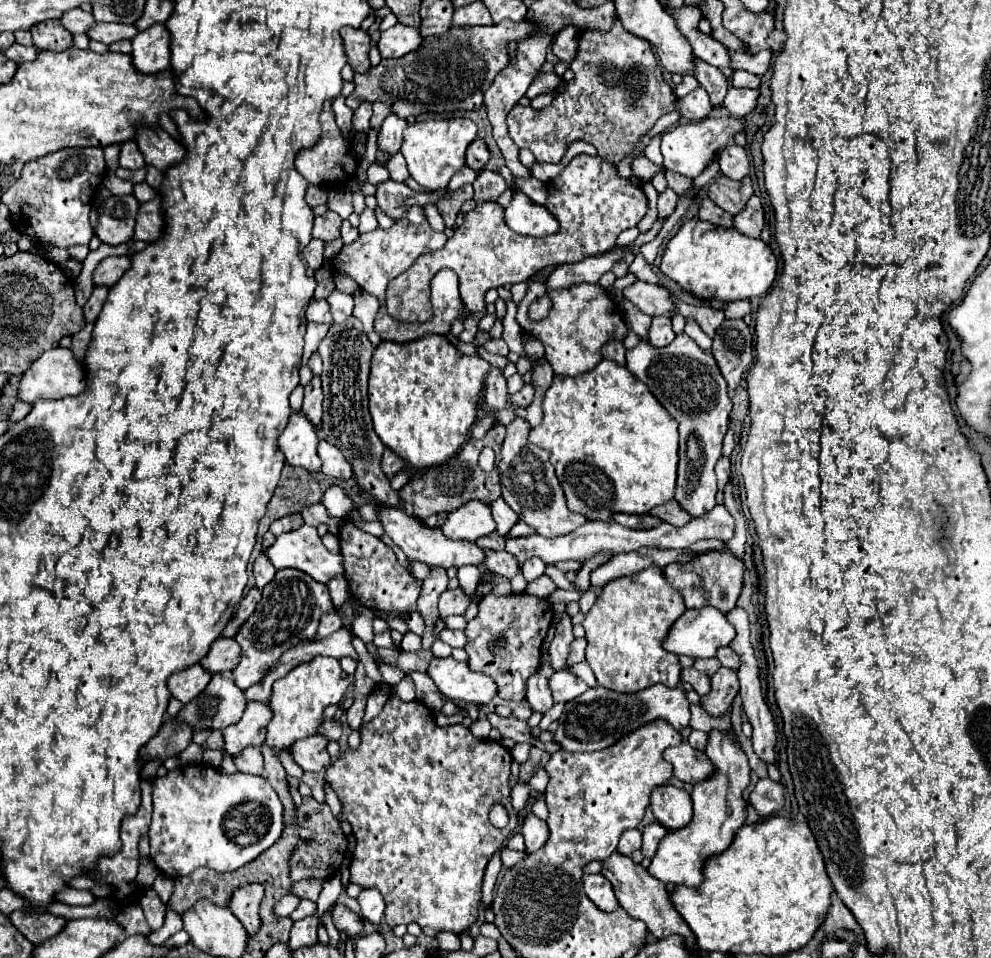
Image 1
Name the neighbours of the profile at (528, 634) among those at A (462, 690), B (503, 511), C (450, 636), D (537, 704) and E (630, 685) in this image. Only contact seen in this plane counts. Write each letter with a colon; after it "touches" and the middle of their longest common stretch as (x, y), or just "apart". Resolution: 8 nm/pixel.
A: touches (485, 674)
B: apart
C: touches (465, 638)
D: touches (525, 684)
E: apart

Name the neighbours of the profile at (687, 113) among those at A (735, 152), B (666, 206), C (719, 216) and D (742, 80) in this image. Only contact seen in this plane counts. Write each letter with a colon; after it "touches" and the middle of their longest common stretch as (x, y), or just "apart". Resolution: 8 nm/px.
A: apart
B: apart
C: apart
D: apart

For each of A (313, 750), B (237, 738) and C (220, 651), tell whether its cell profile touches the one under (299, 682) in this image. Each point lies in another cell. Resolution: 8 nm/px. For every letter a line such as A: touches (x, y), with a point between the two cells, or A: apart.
A: touches (299, 739)
B: touches (269, 720)
C: apart

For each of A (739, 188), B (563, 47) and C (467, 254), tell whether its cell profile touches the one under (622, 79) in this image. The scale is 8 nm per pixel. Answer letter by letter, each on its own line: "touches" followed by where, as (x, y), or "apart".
A: apart
B: touches (577, 47)
C: touches (607, 160)

